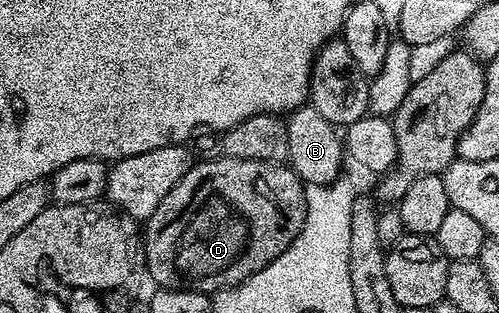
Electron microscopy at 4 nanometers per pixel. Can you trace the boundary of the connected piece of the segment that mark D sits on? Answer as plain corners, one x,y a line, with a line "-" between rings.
221,155
217,160
204,160
190,167
188,174
164,194
164,202
160,202
145,221
144,268
149,279
151,276
158,283
159,289
184,288
213,294
264,270
288,250
305,221
306,190
293,168
286,164
252,162

